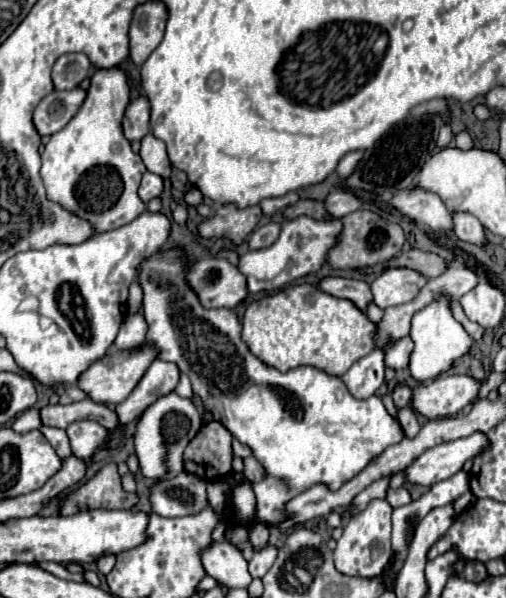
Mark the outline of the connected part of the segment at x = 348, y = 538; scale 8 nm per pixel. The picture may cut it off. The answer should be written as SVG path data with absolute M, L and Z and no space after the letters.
M387 500L369 502L369 506L359 514L349 518L343 536L337 540L333 552L335 568L347 576L377 576L383 572L391 558L391 514L393 508Z

